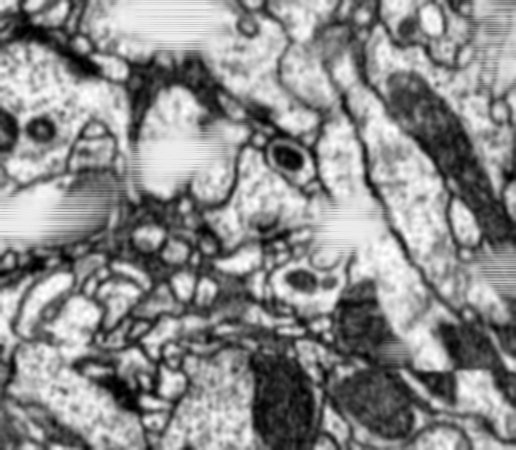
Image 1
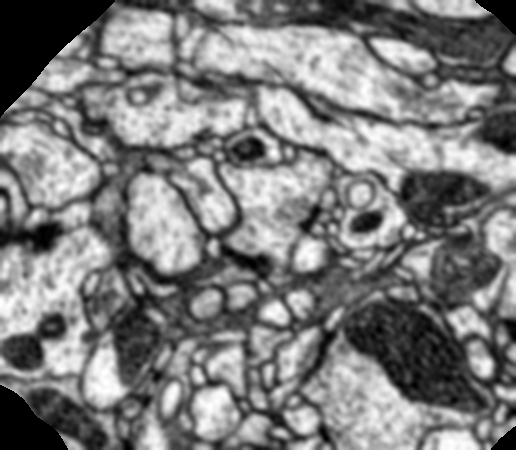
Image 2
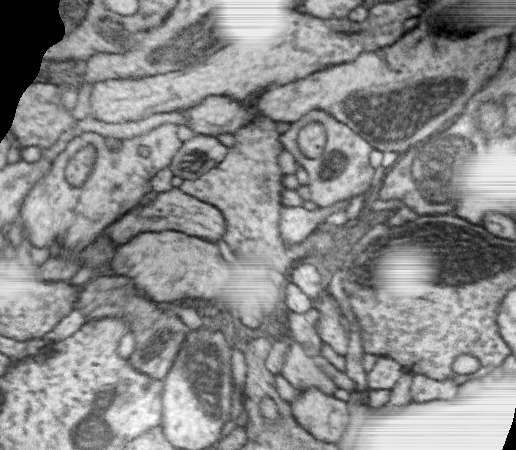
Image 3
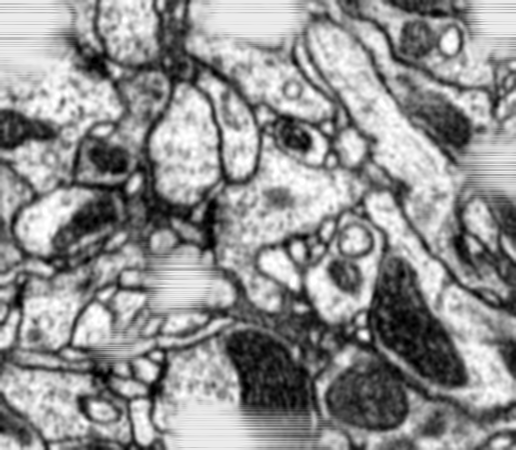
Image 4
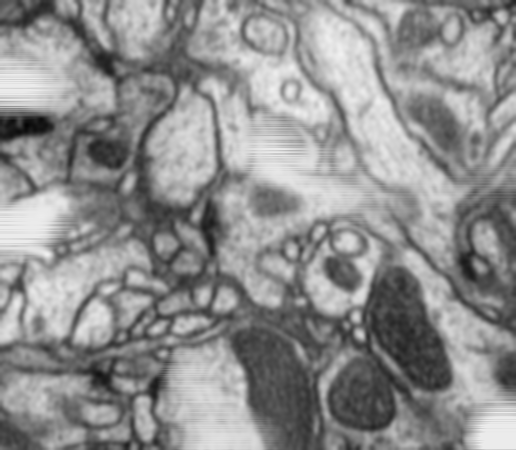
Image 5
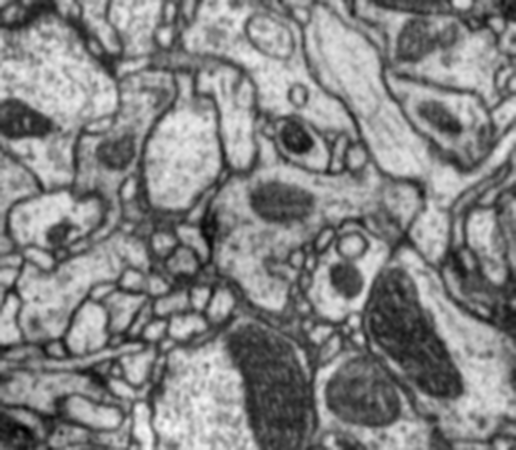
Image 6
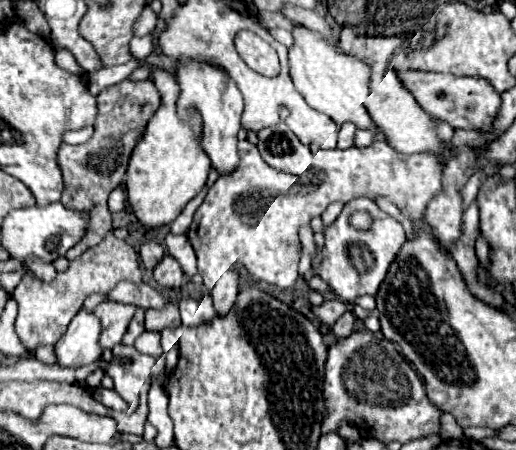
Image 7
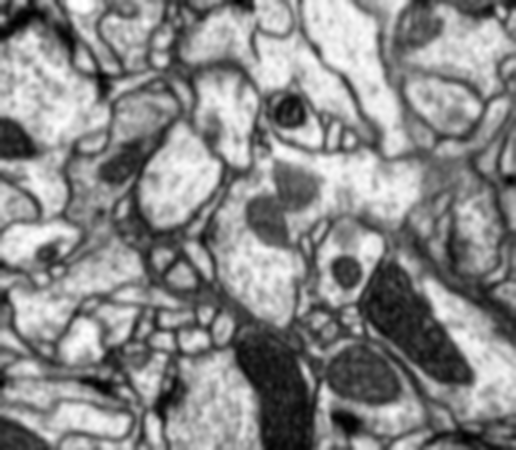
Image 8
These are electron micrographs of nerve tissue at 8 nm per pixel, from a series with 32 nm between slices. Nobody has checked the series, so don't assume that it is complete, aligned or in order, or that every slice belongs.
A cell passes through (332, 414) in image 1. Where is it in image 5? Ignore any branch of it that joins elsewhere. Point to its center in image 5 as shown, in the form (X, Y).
(336, 445)

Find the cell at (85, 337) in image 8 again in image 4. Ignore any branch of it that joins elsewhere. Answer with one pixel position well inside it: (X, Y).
(94, 330)

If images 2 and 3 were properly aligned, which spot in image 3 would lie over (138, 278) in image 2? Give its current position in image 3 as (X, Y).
(183, 309)

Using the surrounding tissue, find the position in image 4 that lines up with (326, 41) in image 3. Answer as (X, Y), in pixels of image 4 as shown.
(441, 225)

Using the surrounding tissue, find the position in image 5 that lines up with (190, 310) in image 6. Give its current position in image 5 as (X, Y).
(192, 311)

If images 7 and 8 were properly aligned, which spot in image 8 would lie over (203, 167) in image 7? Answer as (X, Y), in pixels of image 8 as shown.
(218, 170)

